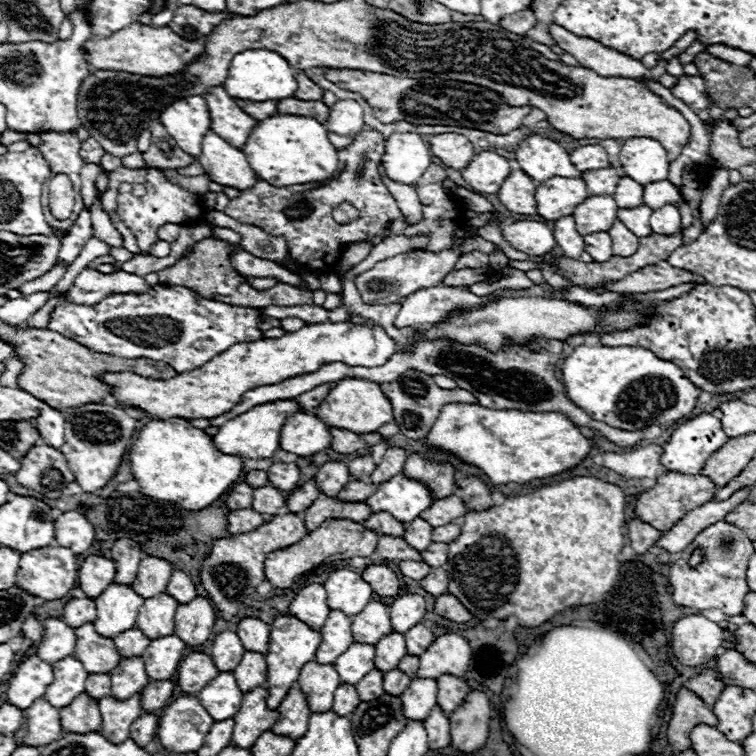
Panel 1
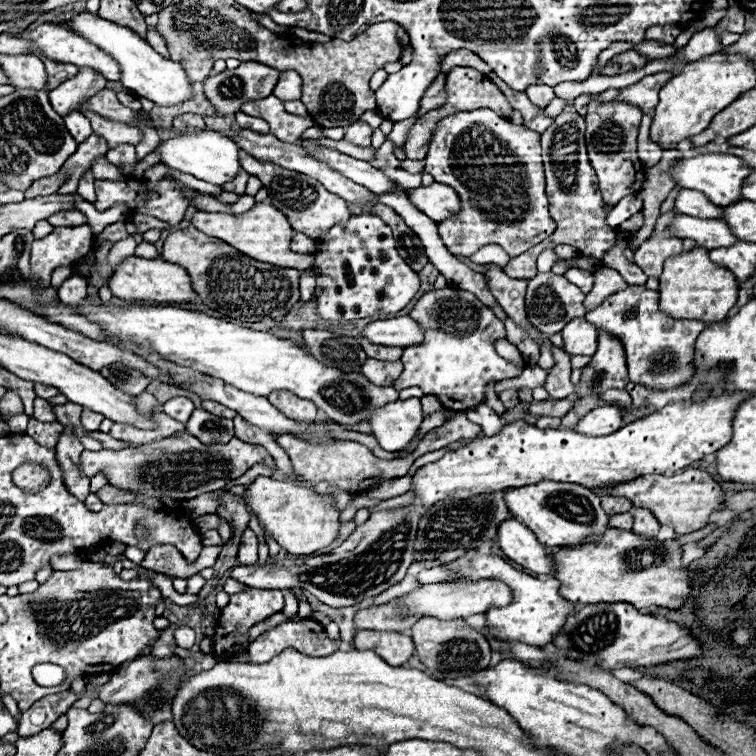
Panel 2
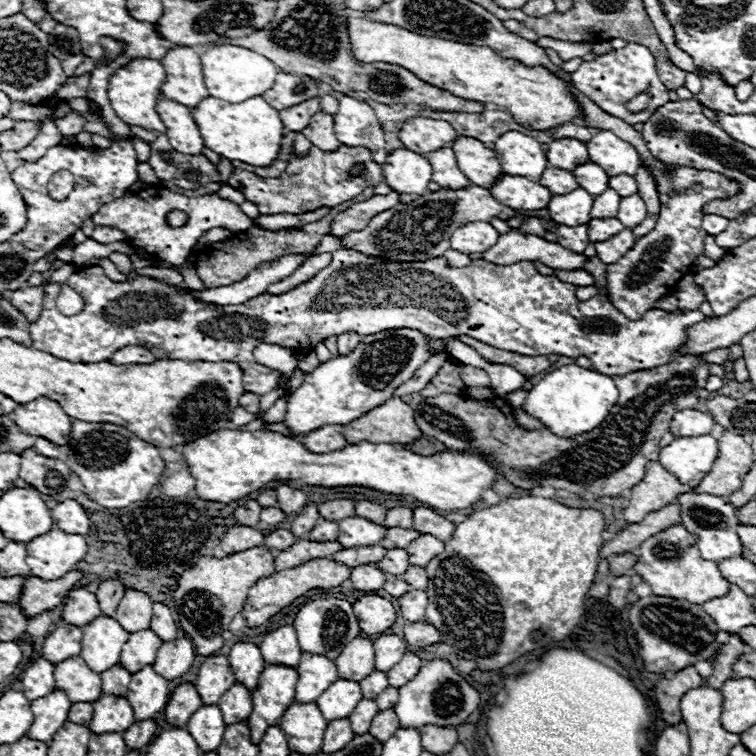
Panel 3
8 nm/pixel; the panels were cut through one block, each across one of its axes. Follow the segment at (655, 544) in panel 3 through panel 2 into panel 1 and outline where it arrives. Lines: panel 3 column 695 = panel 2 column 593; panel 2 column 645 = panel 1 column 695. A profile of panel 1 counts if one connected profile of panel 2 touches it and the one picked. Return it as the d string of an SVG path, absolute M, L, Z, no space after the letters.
M716 522L712 526L708 526L706 530L702 530L692 544L688 544L686 550L682 550L676 558L676 562L670 568L670 584L674 588L672 598L676 604L686 606L686 608L698 608L698 610L720 610L726 616L736 616L742 612L744 608L744 596L750 592L748 584L746 584L746 568L748 568L748 560L752 556L752 542L748 540L748 536L744 534L744 530L740 530L734 524L728 522Z

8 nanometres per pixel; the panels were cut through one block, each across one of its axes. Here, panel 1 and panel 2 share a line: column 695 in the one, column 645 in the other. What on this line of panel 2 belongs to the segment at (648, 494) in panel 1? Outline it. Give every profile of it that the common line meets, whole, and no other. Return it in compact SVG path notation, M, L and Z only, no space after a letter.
M688 468L682 474L674 474L674 476L646 474L644 478L636 478L636 482L626 482L616 486L608 484L598 494L628 498L634 508L650 510L662 526L672 526L676 534L688 534L704 528L708 524L708 516L712 512L722 510L722 502L724 502L724 492L720 490L720 484L708 472L698 468Z

